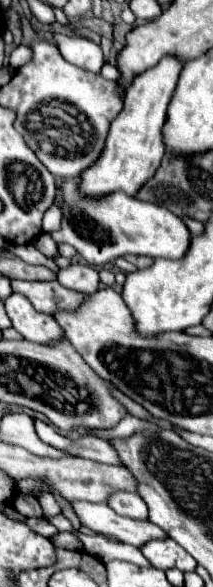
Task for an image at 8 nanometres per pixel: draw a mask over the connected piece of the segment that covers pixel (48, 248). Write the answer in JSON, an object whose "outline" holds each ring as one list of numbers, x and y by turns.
{"outline":[[47,233,39,234,32,244,48,258,54,258,58,255,57,245]]}

